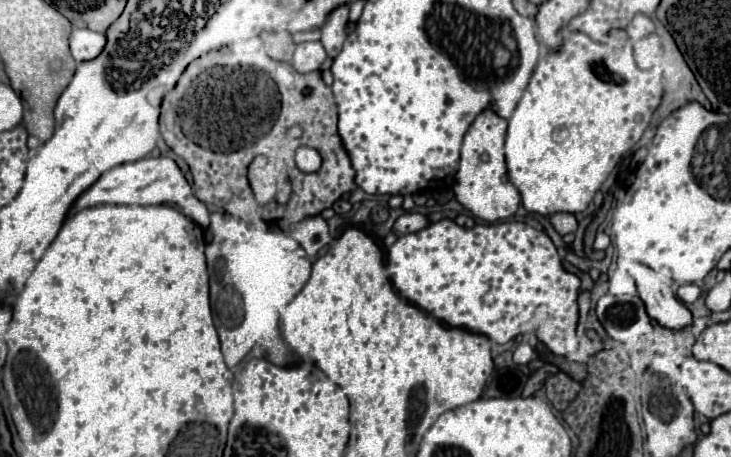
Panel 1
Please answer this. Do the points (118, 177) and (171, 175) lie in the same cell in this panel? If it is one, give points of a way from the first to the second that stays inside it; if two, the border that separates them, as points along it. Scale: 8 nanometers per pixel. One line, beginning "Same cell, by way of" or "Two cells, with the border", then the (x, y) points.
Same cell, by way of (144, 182), (164, 170)

